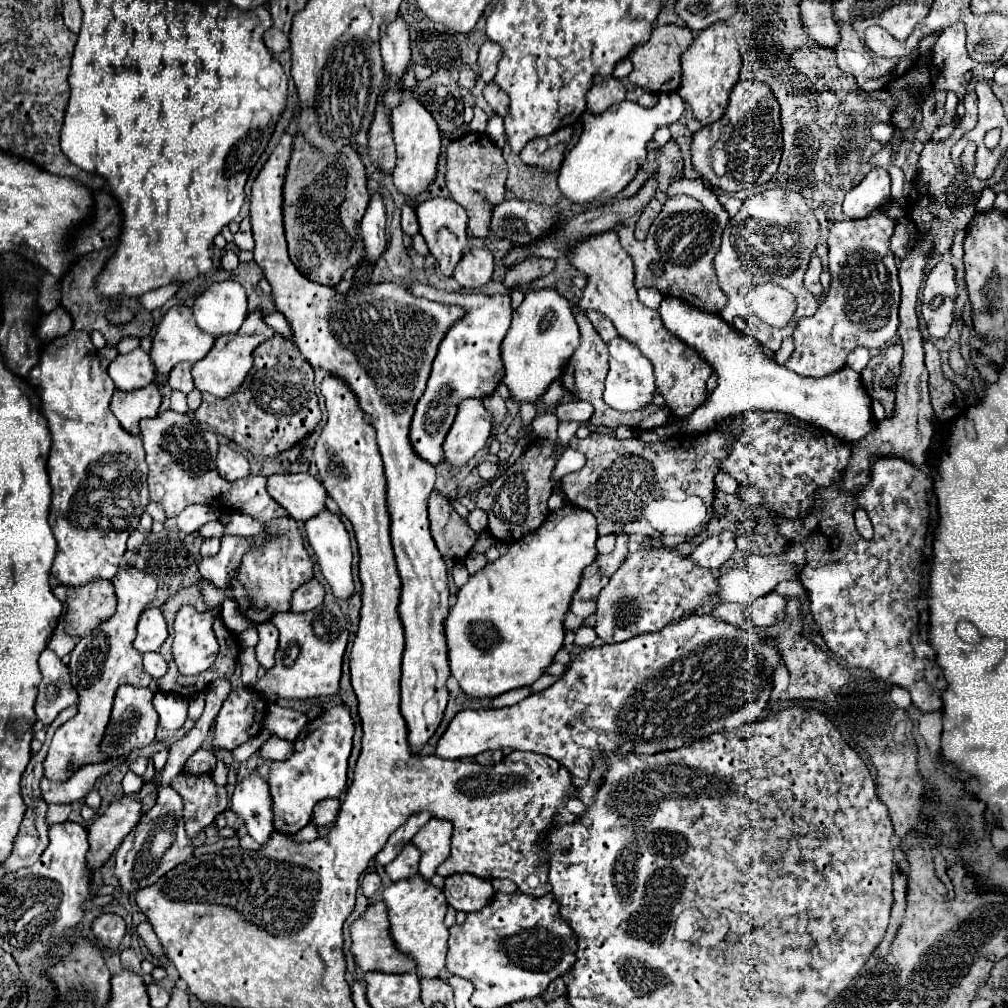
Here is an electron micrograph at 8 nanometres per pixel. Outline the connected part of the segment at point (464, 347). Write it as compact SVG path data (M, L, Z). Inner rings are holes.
M413 282L409 292L415 296L423 296L429 300L445 302L445 304L459 304L465 308L465 316L447 332L443 338L439 352L433 360L433 370L427 382L427 390L415 406L415 416L411 422L411 444L415 452L431 464L443 462L441 444L453 424L457 414L457 406L461 400L475 398L483 400L495 392L499 382L503 380L503 360L501 360L501 342L511 324L511 296L509 294L447 294L435 290L429 284Z

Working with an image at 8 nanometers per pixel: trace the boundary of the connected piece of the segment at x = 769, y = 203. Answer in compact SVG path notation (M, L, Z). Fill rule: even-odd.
M773 188L773 190L763 190L753 198L749 198L747 202L743 202L741 210L729 220L721 242L721 250L739 250L739 252L733 252L733 262L717 262L715 256L715 272L719 278L719 286L729 296L729 304L723 310L725 320L737 330L753 336L763 348L777 352L781 348L783 338L787 338L793 332L795 320L813 314L819 306L817 300L803 288L803 274L815 252L817 240L819 240L819 222L813 216L813 210L807 208L805 200L797 192ZM775 280L777 286L789 290L797 300L795 312L799 312L799 316L795 316L793 322L789 322L783 328L769 326L759 318L755 318L745 302L747 292L755 284L775 282Z

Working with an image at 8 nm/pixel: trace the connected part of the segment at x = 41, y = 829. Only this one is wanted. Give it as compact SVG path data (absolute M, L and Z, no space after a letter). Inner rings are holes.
M75 706L63 710L63 712L57 716L57 720L53 720L53 722L49 724L49 728L47 728L47 740L43 742L43 748L41 748L37 754L31 754L29 766L27 766L25 772L23 772L23 778L21 778L21 794L23 794L23 800L25 800L25 804L27 804L27 812L25 812L25 818L23 818L23 822L21 822L21 826L19 826L19 836L17 836L17 840L15 840L15 846L17 846L17 848L23 848L23 850L21 850L21 852L15 852L15 846L13 846L11 856L3 862L3 866L5 866L9 872L17 872L19 868L33 866L33 864L39 860L39 856L43 854L43 850L47 848L47 844L49 844L49 824L47 824L47 808L49 808L49 806L47 806L47 802L43 800L43 796L41 796L41 792L39 792L39 778L43 776L43 758L45 758L47 748L49 748L49 744L51 744L53 732L55 732L63 722L67 722L71 716L75 716Z

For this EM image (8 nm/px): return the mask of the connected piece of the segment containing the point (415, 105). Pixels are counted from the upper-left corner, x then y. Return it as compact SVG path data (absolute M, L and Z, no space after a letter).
M411 96L391 112L391 132L397 146L397 164L393 170L395 188L407 198L417 198L419 194L429 190L429 186L437 176L442 134L433 116L429 116L429 112L421 106L421 102Z

